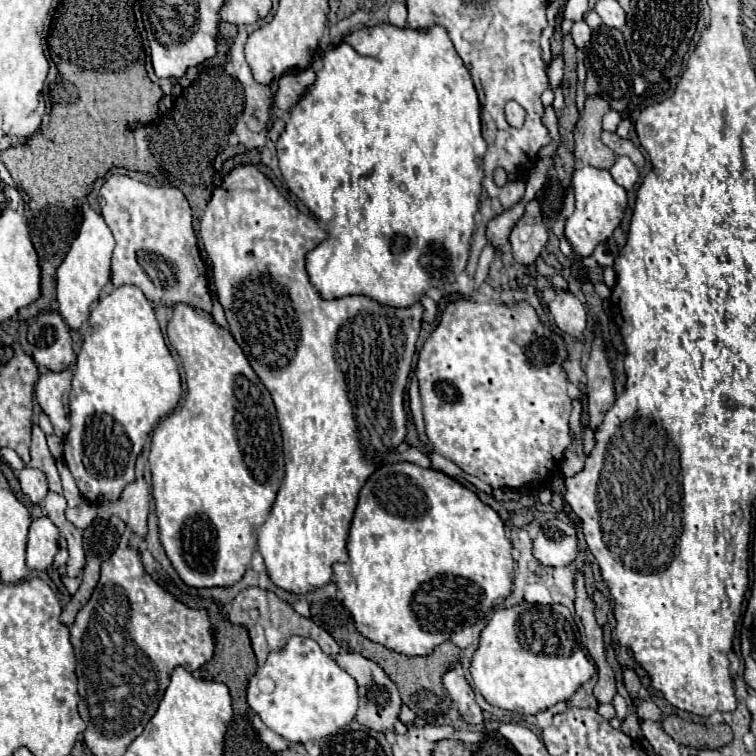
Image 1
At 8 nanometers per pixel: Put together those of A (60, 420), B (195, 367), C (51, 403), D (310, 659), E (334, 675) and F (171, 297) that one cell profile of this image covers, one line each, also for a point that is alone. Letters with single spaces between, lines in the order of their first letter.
A C
B
D E
F

